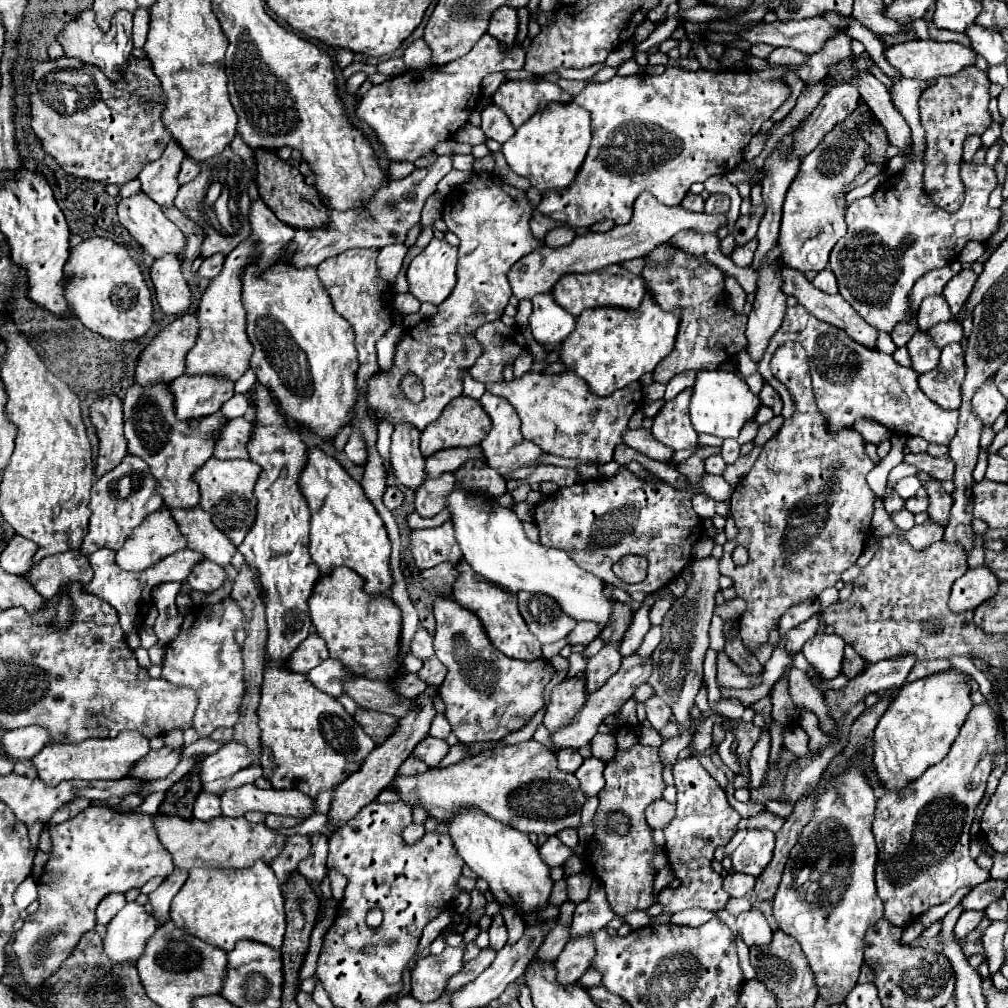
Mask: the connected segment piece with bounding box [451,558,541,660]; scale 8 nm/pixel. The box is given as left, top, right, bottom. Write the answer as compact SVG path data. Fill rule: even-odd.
M463 558L457 562L455 568L457 568L457 580L453 584L451 600L455 600L459 606L471 610L481 620L491 644L509 658L519 658L519 660L541 658L539 640L535 640L535 636L531 636L531 632L527 632L527 624L523 624L523 618L519 616L517 594L507 592L507 588L499 588L497 584L491 584L479 576L475 576L475 572L471 572L471 568L465 564Z

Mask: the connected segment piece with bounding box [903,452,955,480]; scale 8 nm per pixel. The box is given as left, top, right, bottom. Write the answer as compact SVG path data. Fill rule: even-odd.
M927 452L925 454L905 454L903 462L911 464L911 466L915 466L915 468L927 472L927 474L931 474L937 480L951 480L953 478L953 470L955 470L955 464L951 462L949 456L933 458Z

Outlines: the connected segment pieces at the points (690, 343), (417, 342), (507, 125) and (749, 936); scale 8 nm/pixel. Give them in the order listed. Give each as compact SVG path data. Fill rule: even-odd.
M661 244L645 258L647 268L643 270L643 278L647 282L647 288L653 292L653 298L661 306L679 306L683 310L675 348L653 370L655 382L667 384L673 374L683 370L719 368L719 364L731 360L739 350L745 348L747 316L737 316L727 306L727 298L723 292L725 276L717 266L709 264L703 258L693 258L677 248L669 248L667 244Z
M473 174L467 184L453 188L443 202L443 222L449 232L459 238L459 262L457 262L457 286L451 296L437 306L437 314L421 320L415 328L407 330L397 346L395 364L389 374L379 372L371 380L367 402L377 418L389 418L393 424L407 420L423 430L437 420L443 408L461 394L461 370L475 364L481 348L475 340L475 330L485 322L501 318L503 308L511 296L507 280L509 268L533 252L541 244L529 230L533 204L525 190L505 184L495 174ZM413 372L425 386L425 398L419 404L411 404L401 394L399 382L403 374Z
M493 104L483 108L481 118L483 118L481 120L481 130L485 132L485 136L497 140L499 144L507 142L515 132L515 128L513 128L511 120L507 118L507 114L501 108L495 108Z
M755 908L737 916L737 930L739 930L741 938L747 942L747 946L769 944L771 936L773 936L765 916L761 914L761 910L755 910Z

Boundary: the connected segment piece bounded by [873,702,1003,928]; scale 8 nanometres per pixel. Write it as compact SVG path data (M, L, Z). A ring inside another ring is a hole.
M987 702L981 706L973 706L967 714L965 724L961 726L959 736L951 744L949 754L941 762L927 768L915 782L907 784L905 788L893 792L887 790L877 800L873 820L873 834L879 848L875 884L877 894L885 904L885 920L889 924L899 928L909 926L931 906L947 902L959 888L973 888L989 880L989 872L979 868L969 856L969 828L973 824L975 804L981 800L987 786L987 778L991 774L991 754L999 746L1003 746L1003 738L999 738L999 728L999 718L993 716Z

